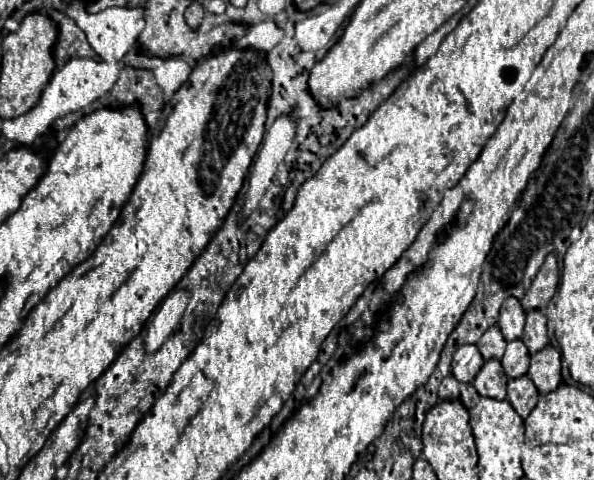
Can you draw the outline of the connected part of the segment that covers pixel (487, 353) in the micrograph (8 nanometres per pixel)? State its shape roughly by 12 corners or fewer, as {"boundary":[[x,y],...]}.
{"boundary":[[489,327],[477,343],[483,359],[499,361],[505,341],[495,327]]}

